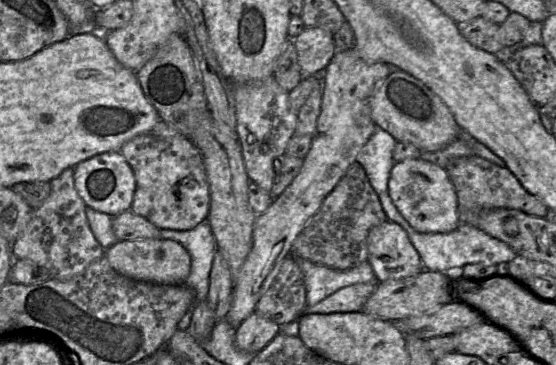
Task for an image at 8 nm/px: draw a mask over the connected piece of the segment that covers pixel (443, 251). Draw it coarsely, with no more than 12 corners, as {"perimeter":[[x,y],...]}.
{"perimeter":[[388,188],[379,196],[424,269],[504,266],[517,254],[503,241],[460,223],[449,233],[421,233],[403,218]]}

